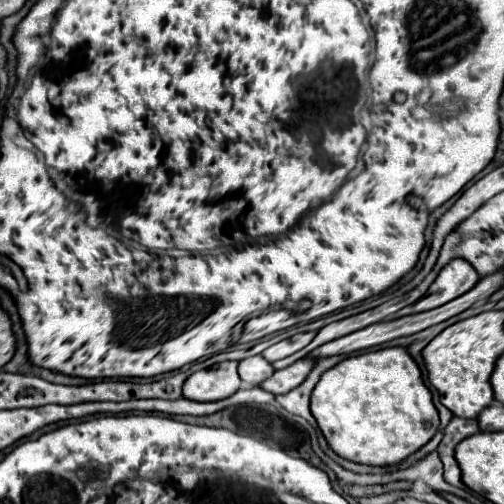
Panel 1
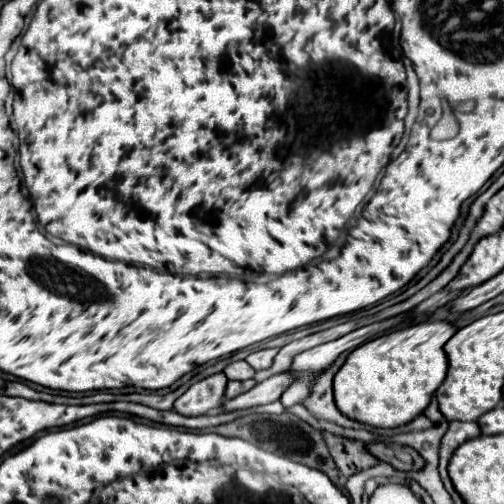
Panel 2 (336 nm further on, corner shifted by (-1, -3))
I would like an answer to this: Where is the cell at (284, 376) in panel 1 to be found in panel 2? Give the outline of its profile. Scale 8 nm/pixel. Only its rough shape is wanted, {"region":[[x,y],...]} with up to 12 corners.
{"region":[[255,380],[229,382],[225,398],[231,400],[251,390]]}

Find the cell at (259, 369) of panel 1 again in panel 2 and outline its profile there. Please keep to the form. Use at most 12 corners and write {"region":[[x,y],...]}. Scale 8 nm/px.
{"region":[[245,360],[231,362],[223,372],[229,380],[247,380],[255,370]]}

